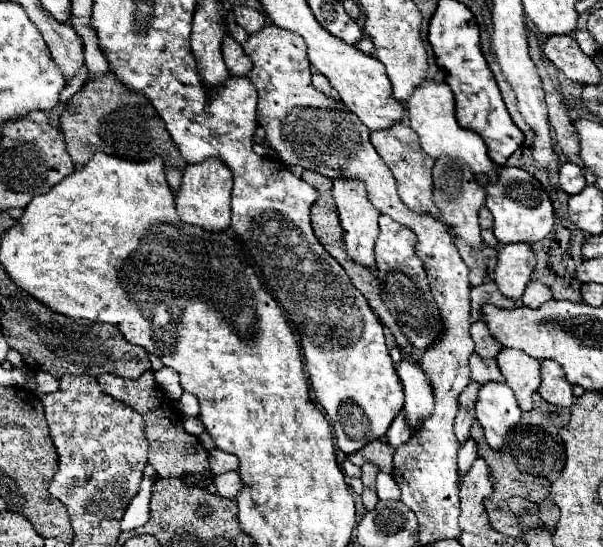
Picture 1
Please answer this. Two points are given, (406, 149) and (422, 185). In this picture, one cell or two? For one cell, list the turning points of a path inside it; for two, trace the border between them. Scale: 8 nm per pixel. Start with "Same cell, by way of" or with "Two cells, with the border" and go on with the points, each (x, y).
Same cell, by way of (417, 167)

